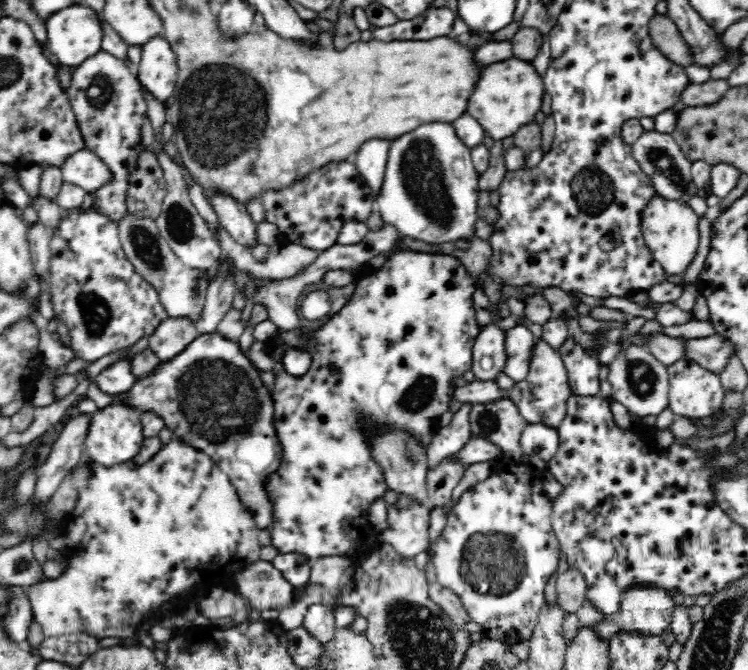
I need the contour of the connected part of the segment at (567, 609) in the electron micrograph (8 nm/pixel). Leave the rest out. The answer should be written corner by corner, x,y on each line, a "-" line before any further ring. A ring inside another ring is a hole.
574,568
556,578
557,603
564,614
574,614
586,600
584,576

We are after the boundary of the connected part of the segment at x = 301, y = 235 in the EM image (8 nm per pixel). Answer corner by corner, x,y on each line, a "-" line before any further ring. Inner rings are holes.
351,159
312,172
300,182
292,183
284,192
264,191
258,197
265,208
265,220
279,229
280,242
300,244
319,252
337,243
338,232
344,222
362,222
375,210
370,187
364,183

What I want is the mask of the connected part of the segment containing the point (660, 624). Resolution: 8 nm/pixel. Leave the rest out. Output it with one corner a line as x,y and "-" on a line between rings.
639,588
623,596
622,608
614,616
620,630
642,636
659,636
671,625
677,605
664,590

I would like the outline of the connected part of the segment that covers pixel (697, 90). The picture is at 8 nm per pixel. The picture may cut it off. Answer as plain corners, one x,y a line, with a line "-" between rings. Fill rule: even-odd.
708,79
703,83
690,82
681,98
681,103
687,107
710,106
720,102
732,88
727,79

